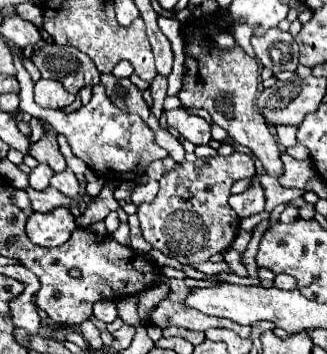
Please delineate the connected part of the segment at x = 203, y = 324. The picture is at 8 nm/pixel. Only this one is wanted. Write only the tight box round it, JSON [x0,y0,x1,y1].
[150,279,250,337]

